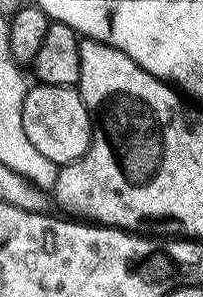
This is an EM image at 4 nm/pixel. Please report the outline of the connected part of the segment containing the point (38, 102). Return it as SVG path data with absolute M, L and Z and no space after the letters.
M31 85L24 96L22 119L24 136L32 140L34 154L55 162L55 167L61 168L83 158L90 147L90 113L73 86Z

